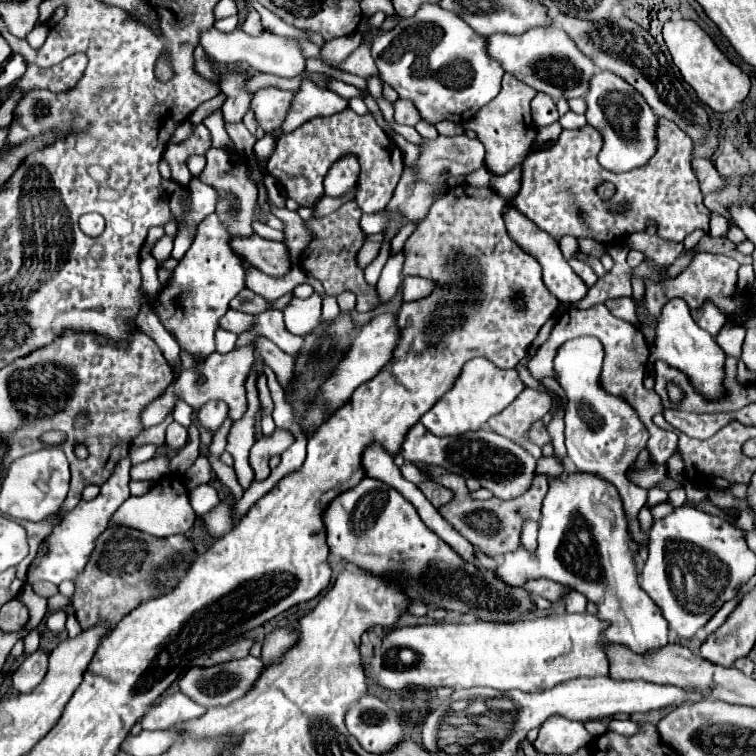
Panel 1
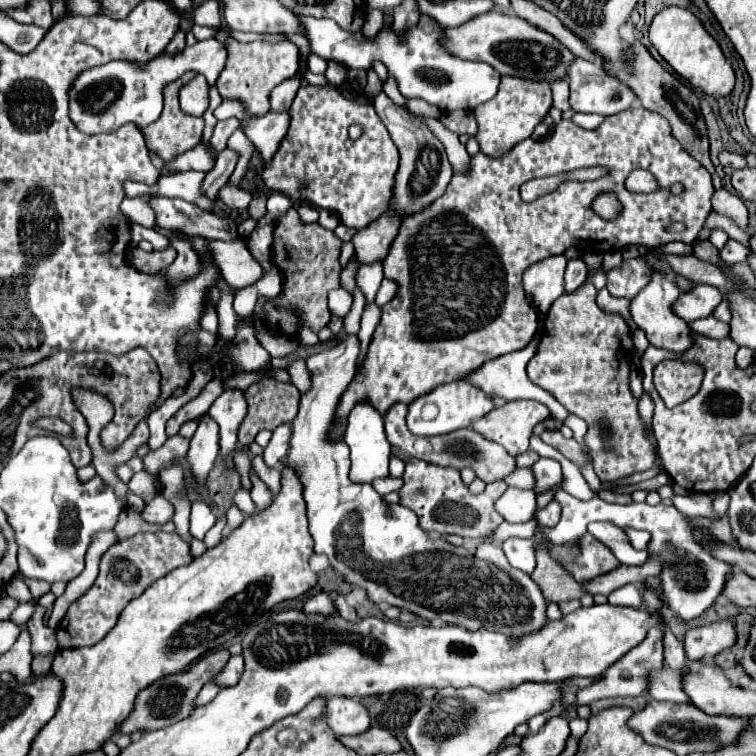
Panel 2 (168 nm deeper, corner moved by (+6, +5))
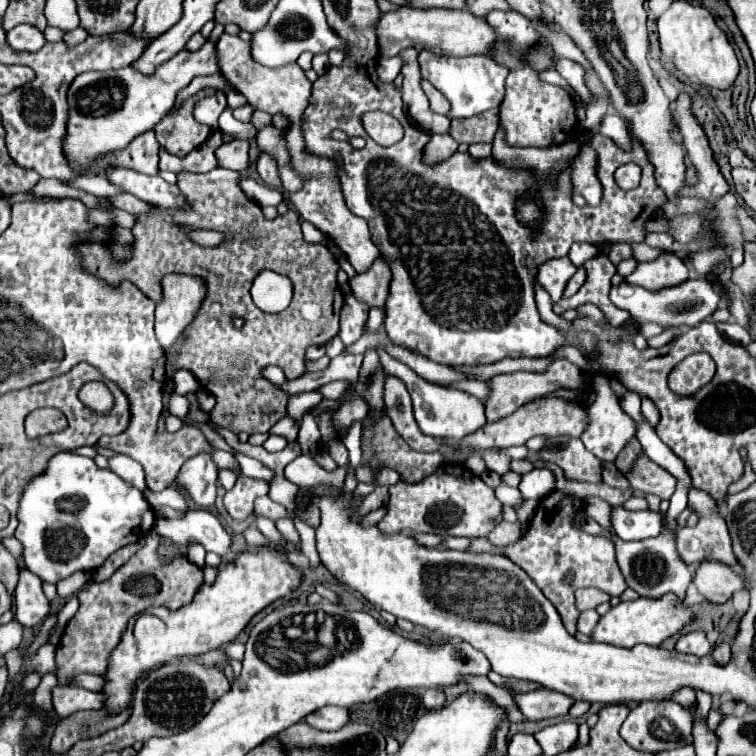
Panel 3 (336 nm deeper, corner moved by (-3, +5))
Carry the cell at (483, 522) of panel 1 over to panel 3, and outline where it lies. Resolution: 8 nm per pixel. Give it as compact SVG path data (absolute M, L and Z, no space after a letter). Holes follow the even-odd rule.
M445 463L421 483L409 485L399 481L397 485L389 487L387 513L377 527L389 535L411 529L415 533L435 533L441 537L485 537L499 521L501 503L497 501L493 489L487 487L477 475L473 475L465 465Z

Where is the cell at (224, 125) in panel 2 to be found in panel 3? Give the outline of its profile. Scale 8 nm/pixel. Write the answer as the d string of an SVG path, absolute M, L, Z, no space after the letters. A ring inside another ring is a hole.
M233 141L225 143L215 151L217 163L223 169L233 169L233 171L245 171L249 167L249 143L247 141Z

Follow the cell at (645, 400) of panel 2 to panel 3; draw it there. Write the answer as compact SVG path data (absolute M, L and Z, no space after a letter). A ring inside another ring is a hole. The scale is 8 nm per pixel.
M691 489L689 491L689 505L687 505L693 513L699 515L699 521L695 527L681 527L677 529L677 539L679 539L679 553L683 557L685 563L701 563L701 561L721 561L729 567L733 567L737 573L741 573L741 565L737 563L733 551L731 551L731 537L725 525L725 519L715 503L715 499L699 489Z

